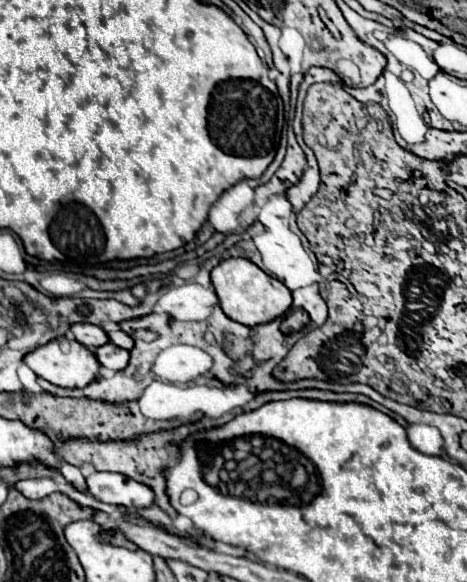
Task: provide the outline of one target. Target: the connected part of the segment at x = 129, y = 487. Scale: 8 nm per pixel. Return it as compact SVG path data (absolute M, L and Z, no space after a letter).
M93 473L87 479L87 493L101 503L115 503L125 507L151 507L153 493L129 477L117 477L117 473Z

